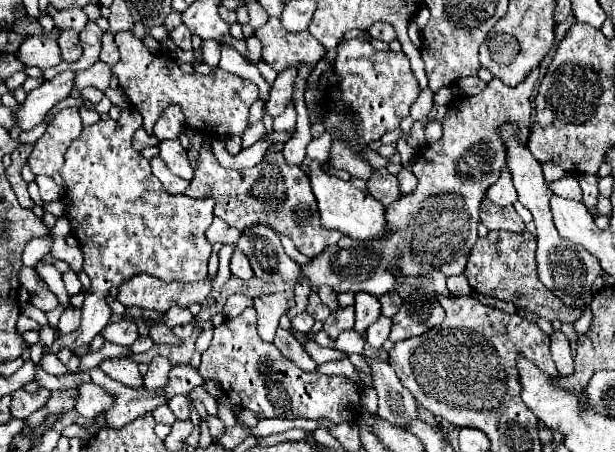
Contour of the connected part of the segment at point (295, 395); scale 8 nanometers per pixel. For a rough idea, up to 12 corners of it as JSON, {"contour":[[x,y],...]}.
{"contour":[[255,309],[213,329],[199,365],[259,419],[361,415],[347,377],[305,373],[257,337]]}

